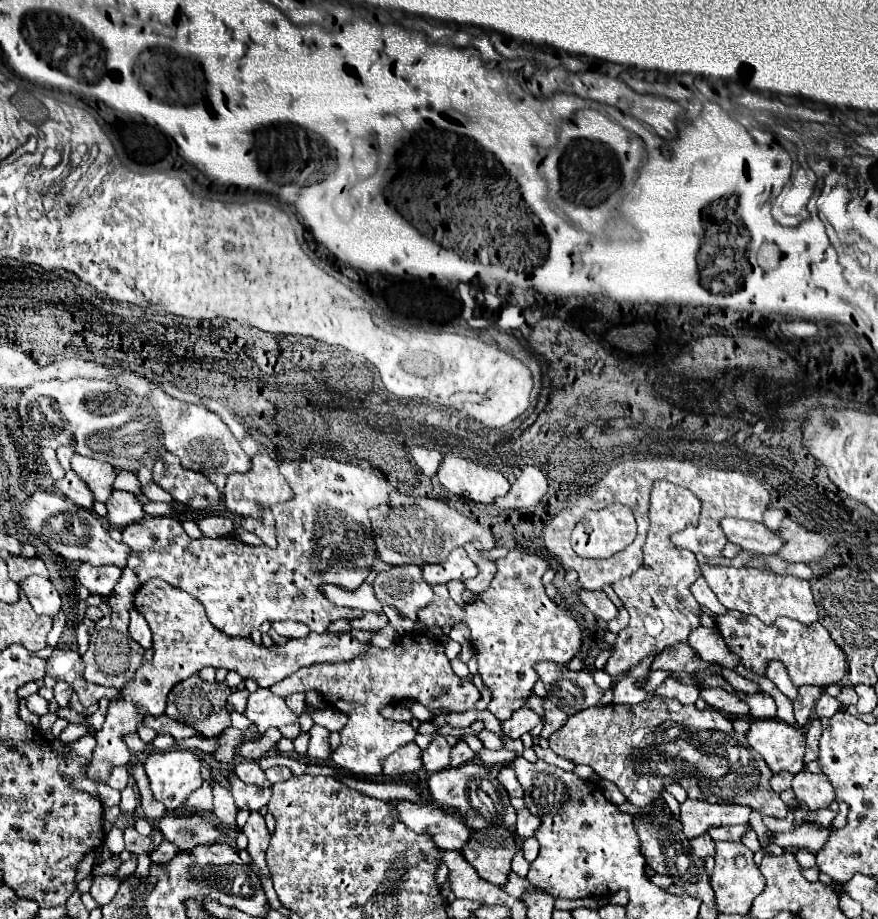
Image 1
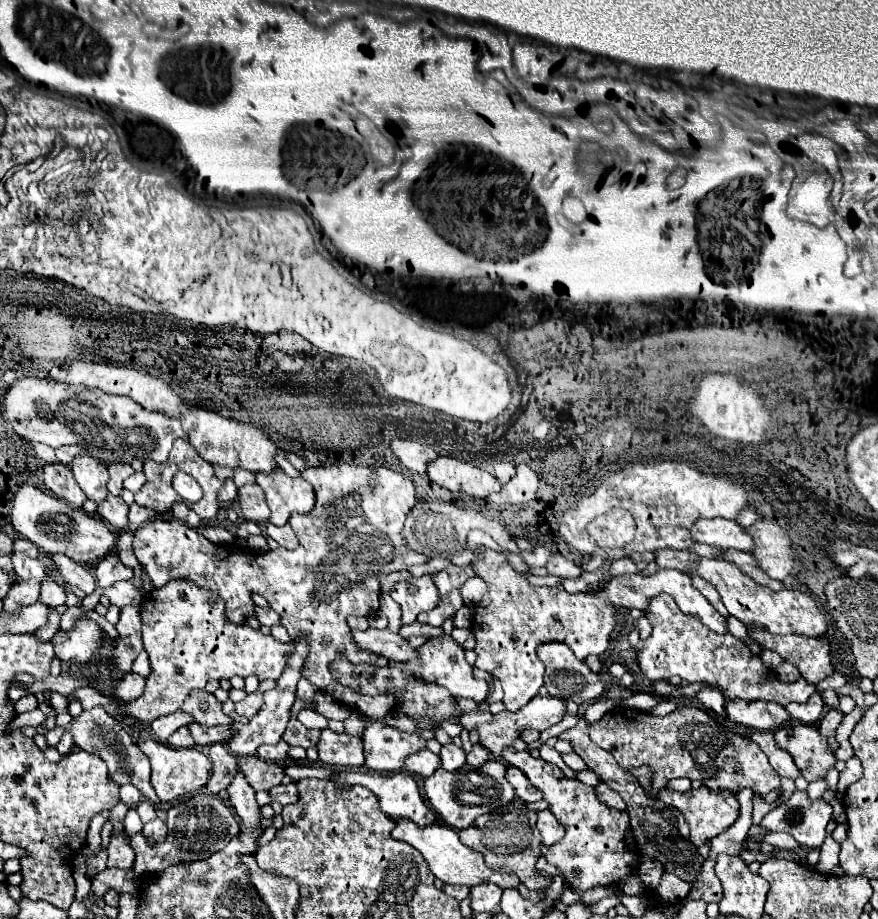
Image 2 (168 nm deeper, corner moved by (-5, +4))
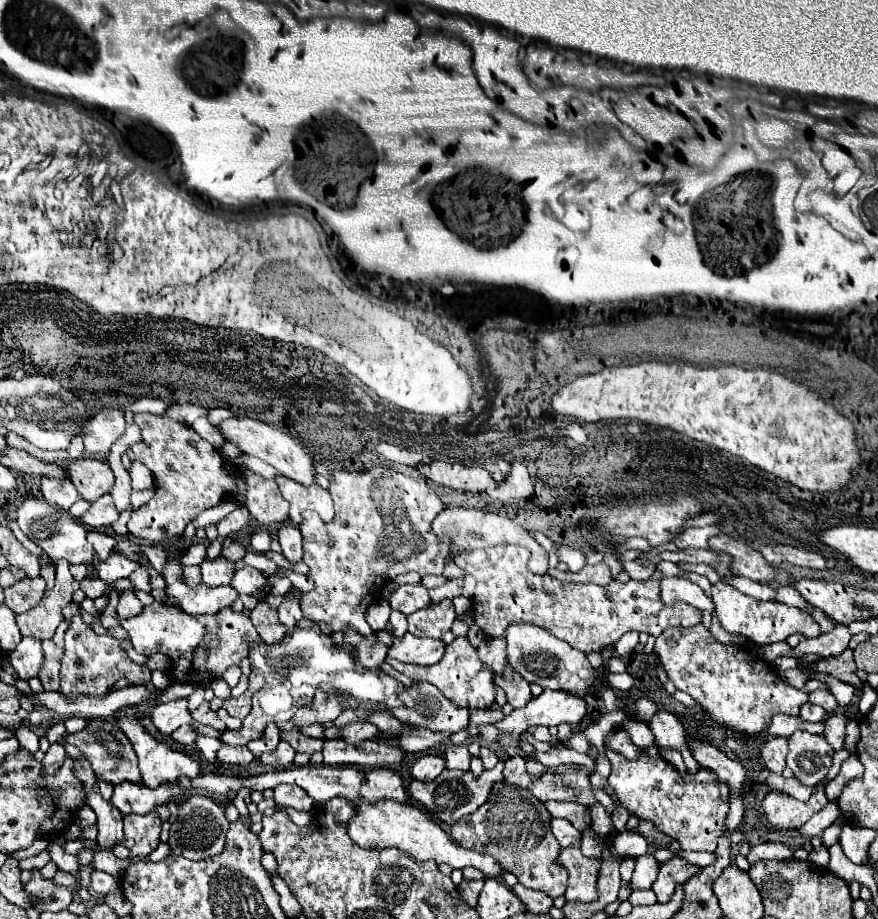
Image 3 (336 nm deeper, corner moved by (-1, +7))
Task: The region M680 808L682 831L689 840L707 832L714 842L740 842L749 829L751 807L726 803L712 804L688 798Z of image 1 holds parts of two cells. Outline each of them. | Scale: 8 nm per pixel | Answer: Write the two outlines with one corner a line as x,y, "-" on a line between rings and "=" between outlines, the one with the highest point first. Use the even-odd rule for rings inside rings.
688,798
680,806
680,823
685,837
693,840
713,826
749,825
751,807
712,804
=
748,824
743,825
730,825
730,826
713,826
708,830
707,835
716,841
732,841
740,842
740,839
746,830
749,829

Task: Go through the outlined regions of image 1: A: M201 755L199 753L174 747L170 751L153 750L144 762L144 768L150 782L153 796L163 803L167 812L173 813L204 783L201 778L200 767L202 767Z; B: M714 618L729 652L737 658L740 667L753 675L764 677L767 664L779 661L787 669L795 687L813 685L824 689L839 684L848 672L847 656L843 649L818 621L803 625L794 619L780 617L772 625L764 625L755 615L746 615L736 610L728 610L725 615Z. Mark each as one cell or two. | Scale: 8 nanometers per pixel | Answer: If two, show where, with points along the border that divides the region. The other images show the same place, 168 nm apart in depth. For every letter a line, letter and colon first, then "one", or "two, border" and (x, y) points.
A: one
B: one

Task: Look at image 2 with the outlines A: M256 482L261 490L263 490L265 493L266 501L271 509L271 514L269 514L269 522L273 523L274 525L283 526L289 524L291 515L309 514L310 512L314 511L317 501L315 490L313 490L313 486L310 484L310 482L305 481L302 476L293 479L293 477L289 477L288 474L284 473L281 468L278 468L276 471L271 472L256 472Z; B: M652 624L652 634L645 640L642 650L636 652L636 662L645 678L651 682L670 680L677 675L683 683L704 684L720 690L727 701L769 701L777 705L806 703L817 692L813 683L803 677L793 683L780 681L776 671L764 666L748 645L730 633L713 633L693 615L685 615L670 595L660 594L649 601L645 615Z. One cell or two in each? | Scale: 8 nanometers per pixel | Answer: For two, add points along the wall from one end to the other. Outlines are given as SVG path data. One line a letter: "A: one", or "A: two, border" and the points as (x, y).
A: one
B: one

